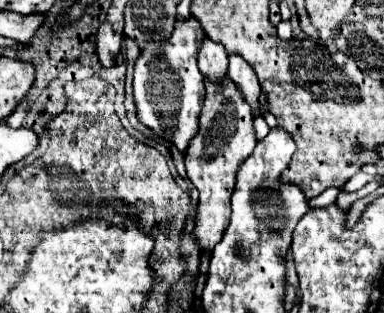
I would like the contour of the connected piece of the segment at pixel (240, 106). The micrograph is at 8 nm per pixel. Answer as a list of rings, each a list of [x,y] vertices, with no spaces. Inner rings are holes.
[[[226,81],[222,89],[206,85],[206,99],[200,113],[200,131],[190,143],[190,149],[186,151],[184,157],[188,179],[200,191],[192,237],[198,241],[200,253],[206,259],[210,259],[214,245],[222,239],[230,223],[230,197],[234,193],[236,171],[254,151],[254,147],[256,147],[256,135],[254,135],[250,105],[242,99],[238,87],[232,81]]]

